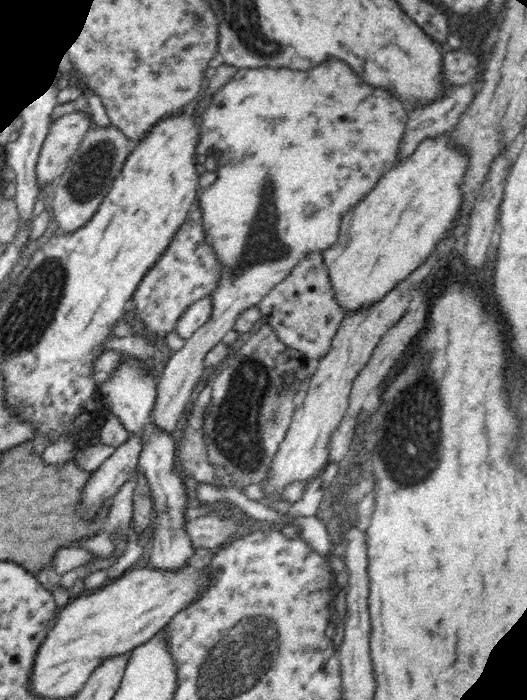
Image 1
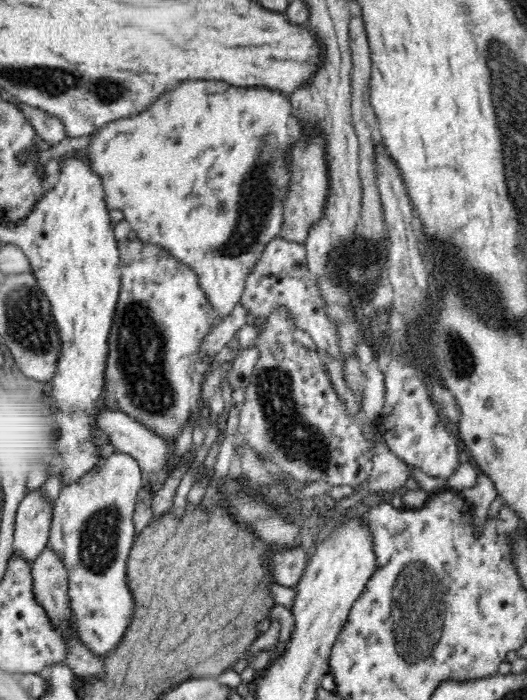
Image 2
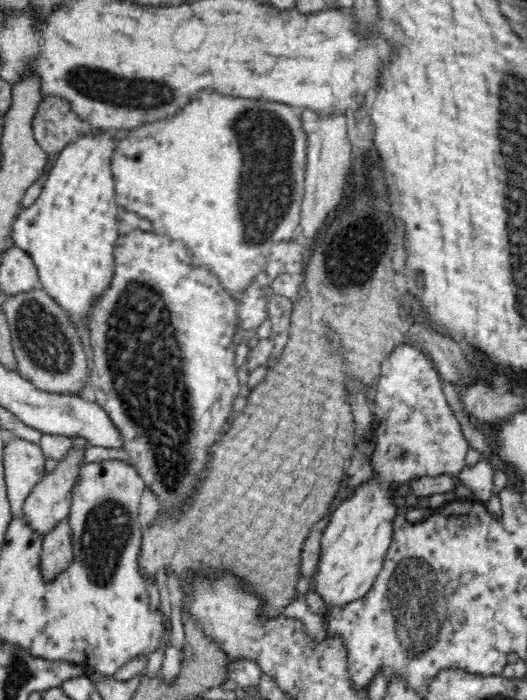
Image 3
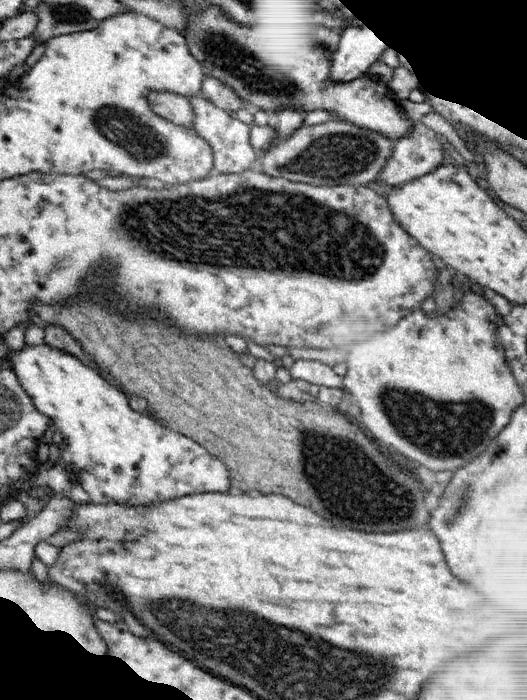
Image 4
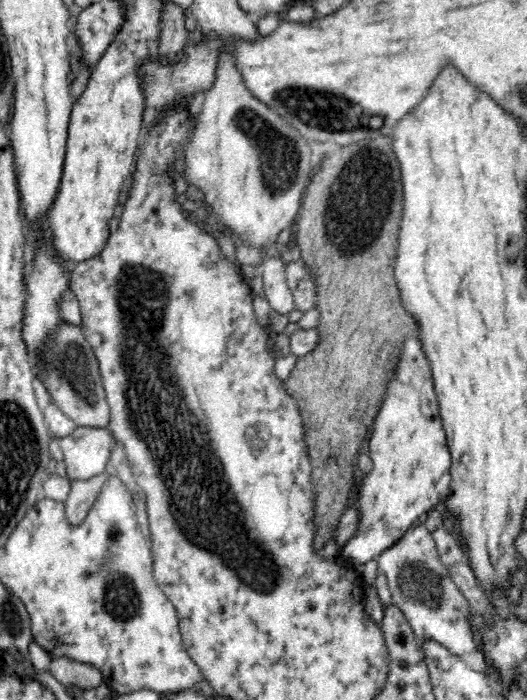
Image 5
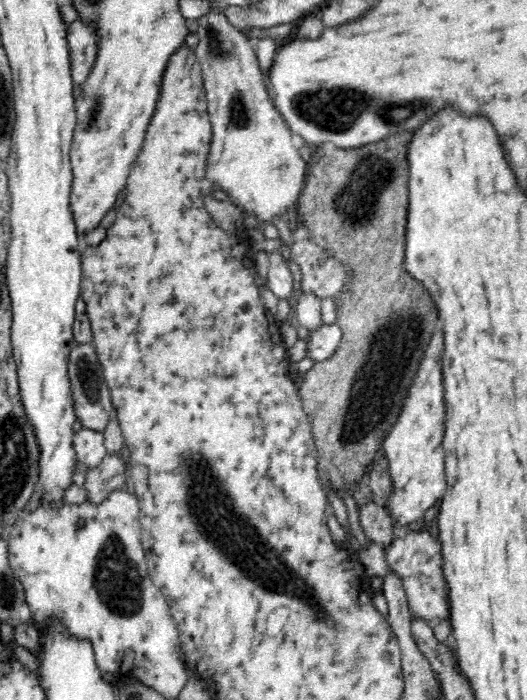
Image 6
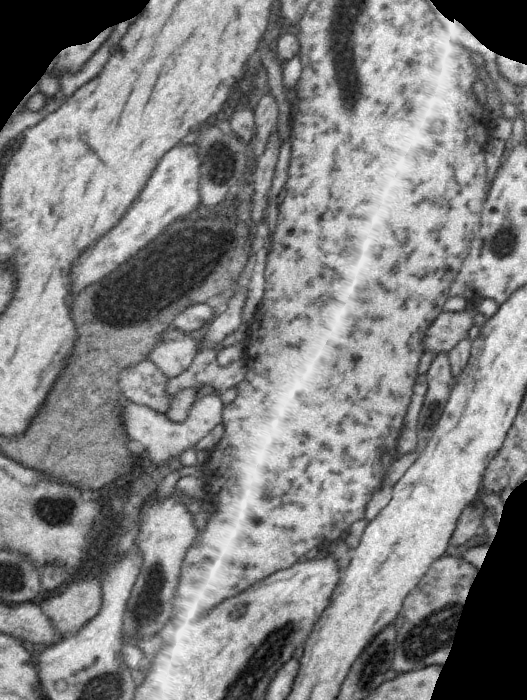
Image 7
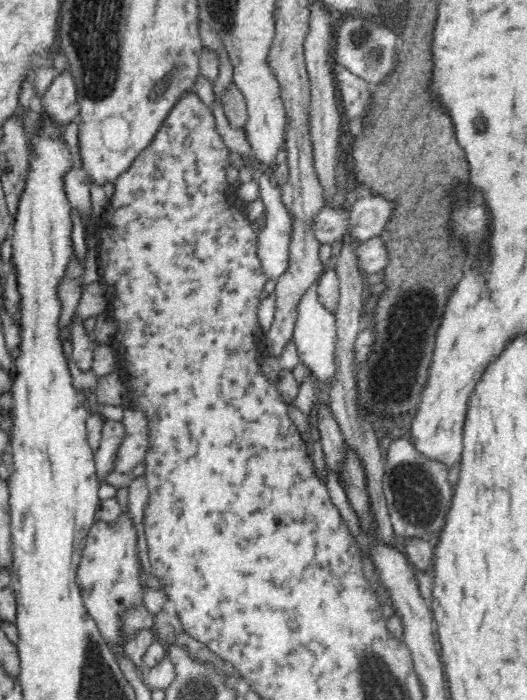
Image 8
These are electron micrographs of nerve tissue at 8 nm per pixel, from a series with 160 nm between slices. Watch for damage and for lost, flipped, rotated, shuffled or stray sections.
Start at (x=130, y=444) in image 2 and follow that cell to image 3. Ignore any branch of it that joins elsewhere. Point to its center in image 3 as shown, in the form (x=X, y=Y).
(x=73, y=416)

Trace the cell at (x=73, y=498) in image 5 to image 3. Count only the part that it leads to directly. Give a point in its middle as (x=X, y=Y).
(x=56, y=556)

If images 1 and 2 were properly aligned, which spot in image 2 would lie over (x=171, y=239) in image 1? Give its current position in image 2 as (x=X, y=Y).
(x=124, y=311)

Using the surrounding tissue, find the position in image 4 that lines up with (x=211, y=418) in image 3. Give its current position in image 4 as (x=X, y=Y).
(x=219, y=277)

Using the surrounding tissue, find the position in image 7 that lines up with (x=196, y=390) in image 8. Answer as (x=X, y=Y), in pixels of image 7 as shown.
(x=342, y=348)

